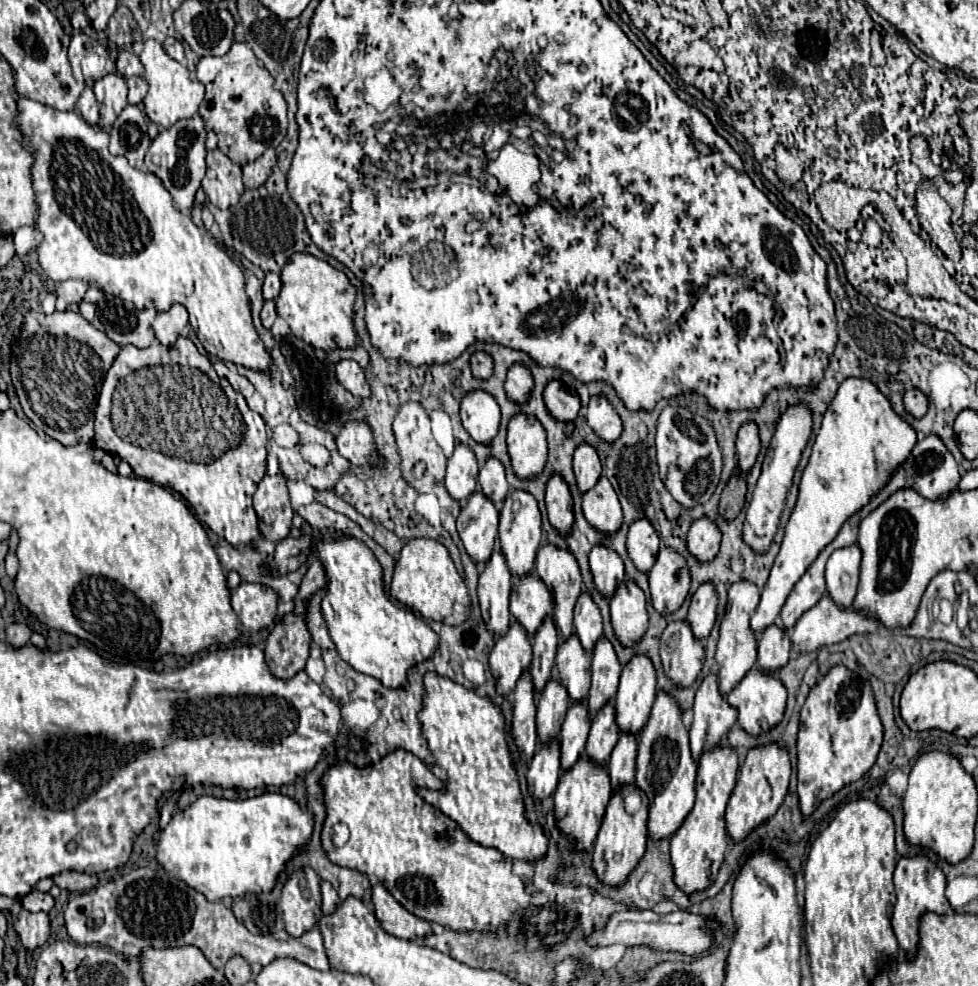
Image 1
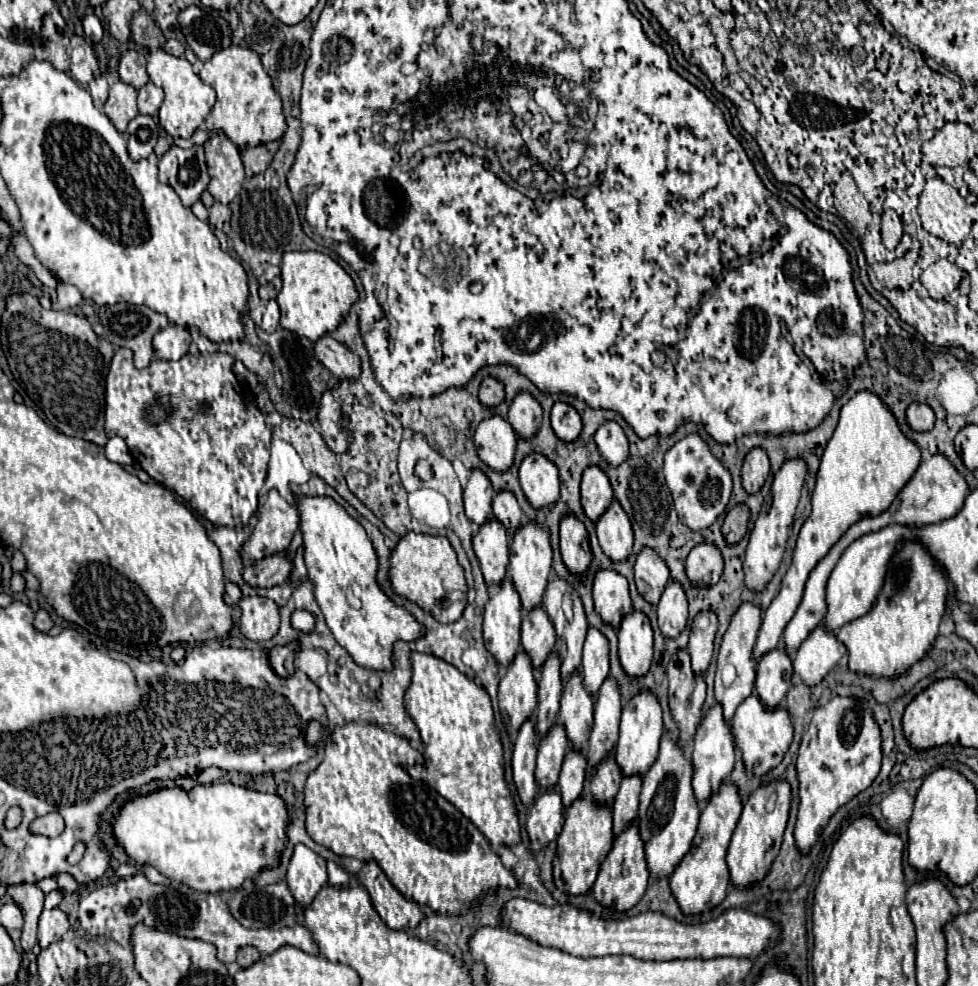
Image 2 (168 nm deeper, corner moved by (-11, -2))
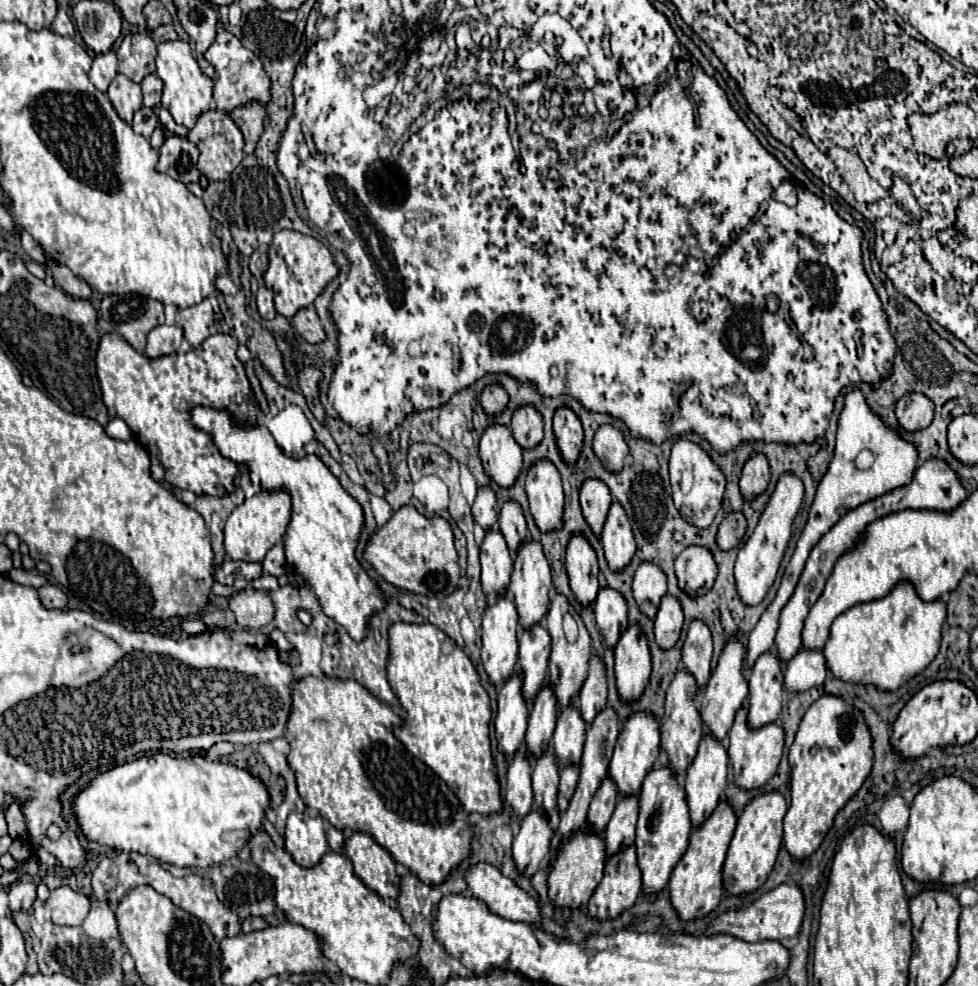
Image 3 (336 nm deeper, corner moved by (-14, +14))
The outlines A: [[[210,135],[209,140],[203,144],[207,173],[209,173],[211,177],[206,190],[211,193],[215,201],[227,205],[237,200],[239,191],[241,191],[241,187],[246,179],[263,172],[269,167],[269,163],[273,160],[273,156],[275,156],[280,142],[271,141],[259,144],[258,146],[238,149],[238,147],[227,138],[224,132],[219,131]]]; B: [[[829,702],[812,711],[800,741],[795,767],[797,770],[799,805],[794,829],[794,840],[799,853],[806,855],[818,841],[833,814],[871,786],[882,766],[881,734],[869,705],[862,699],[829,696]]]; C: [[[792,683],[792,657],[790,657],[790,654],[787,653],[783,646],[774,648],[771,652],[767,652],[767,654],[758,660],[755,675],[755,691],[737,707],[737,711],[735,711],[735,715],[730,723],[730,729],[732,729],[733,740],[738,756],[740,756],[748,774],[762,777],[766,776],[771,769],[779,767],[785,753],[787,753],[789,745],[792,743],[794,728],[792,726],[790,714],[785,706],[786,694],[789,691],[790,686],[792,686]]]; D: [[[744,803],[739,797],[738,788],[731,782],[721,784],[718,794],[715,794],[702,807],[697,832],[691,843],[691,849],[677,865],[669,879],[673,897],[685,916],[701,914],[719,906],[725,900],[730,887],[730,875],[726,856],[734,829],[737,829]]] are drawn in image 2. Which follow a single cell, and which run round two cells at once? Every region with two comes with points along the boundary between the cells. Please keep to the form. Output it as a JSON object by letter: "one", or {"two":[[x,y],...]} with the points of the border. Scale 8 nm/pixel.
{"A":{"two":[[240,149],[239,155],[246,178]]},"B":"one","C":{"two":[[754,692],[758,699],[769,709],[784,706]]},"D":"one"}

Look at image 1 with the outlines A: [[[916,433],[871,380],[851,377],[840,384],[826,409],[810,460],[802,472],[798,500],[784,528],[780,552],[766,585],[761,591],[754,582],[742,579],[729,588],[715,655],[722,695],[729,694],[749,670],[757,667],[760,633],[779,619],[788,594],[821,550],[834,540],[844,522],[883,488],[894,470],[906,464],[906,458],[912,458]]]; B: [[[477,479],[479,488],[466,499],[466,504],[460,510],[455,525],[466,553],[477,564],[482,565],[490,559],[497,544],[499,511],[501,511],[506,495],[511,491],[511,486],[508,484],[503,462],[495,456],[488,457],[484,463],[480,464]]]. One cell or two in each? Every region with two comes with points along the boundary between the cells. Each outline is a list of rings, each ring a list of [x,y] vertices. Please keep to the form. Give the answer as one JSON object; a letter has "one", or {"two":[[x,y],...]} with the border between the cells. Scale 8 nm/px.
{"A":{"two":[[761,591],[757,606],[749,618],[749,625],[759,634]]},"B":{"two":[[480,487],[481,491],[498,511]]}}

